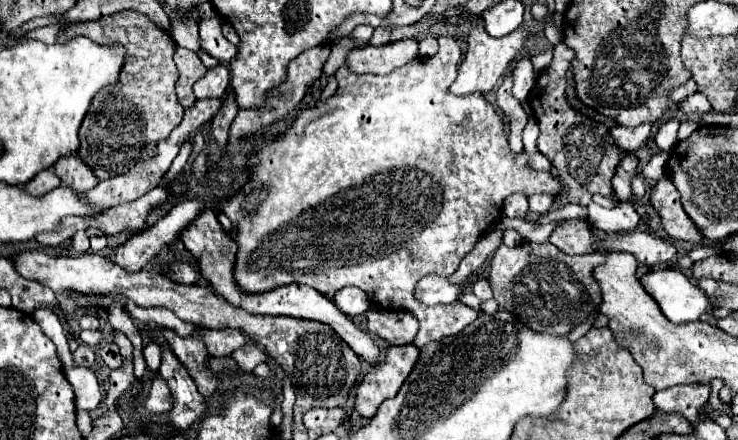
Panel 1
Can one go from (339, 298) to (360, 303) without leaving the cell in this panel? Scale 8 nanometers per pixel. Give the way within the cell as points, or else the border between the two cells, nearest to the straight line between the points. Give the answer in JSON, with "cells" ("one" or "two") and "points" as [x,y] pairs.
{"cells":"one","points":[[350,307]]}

